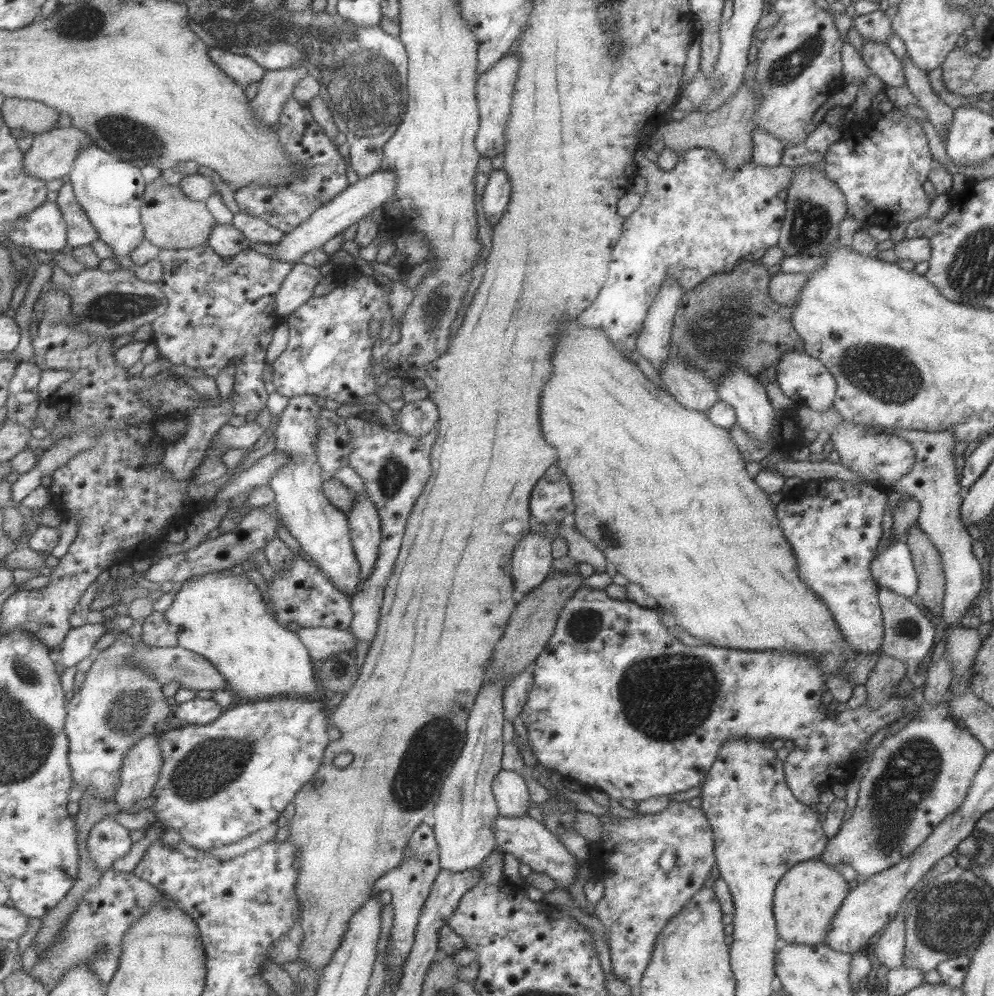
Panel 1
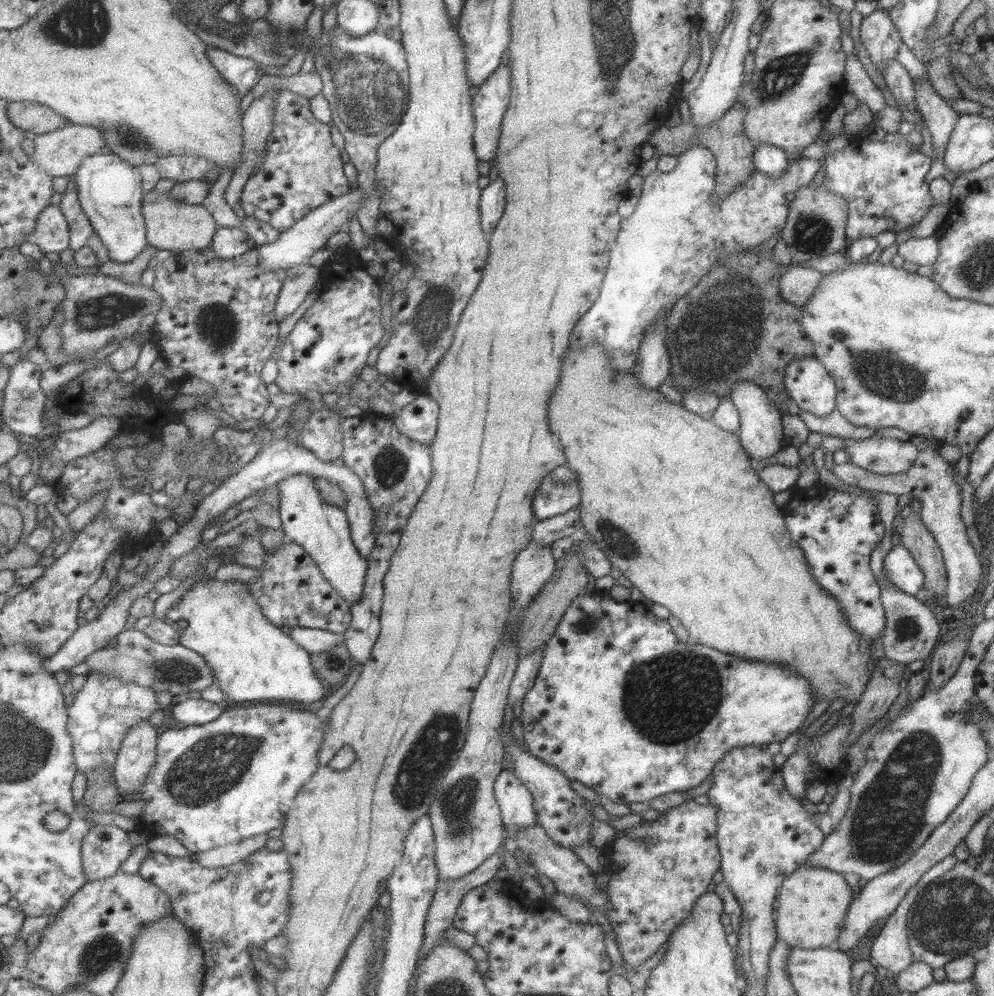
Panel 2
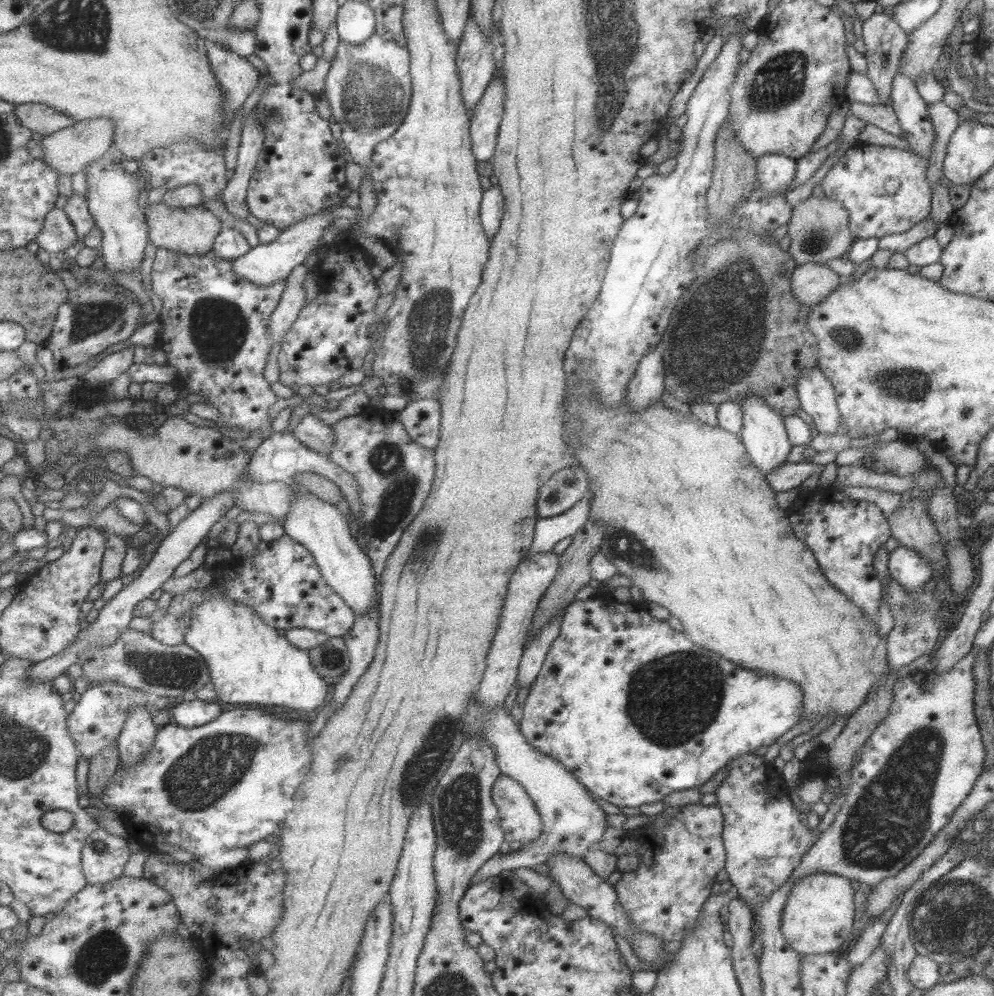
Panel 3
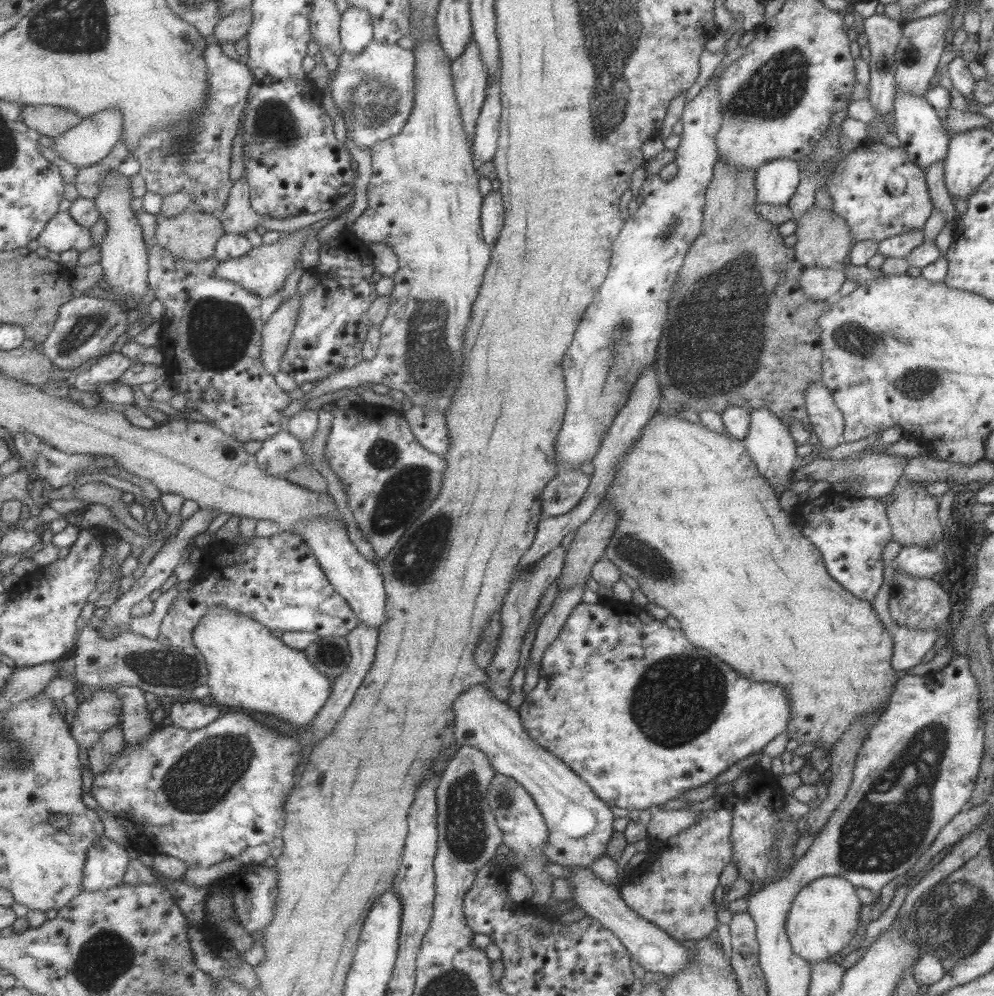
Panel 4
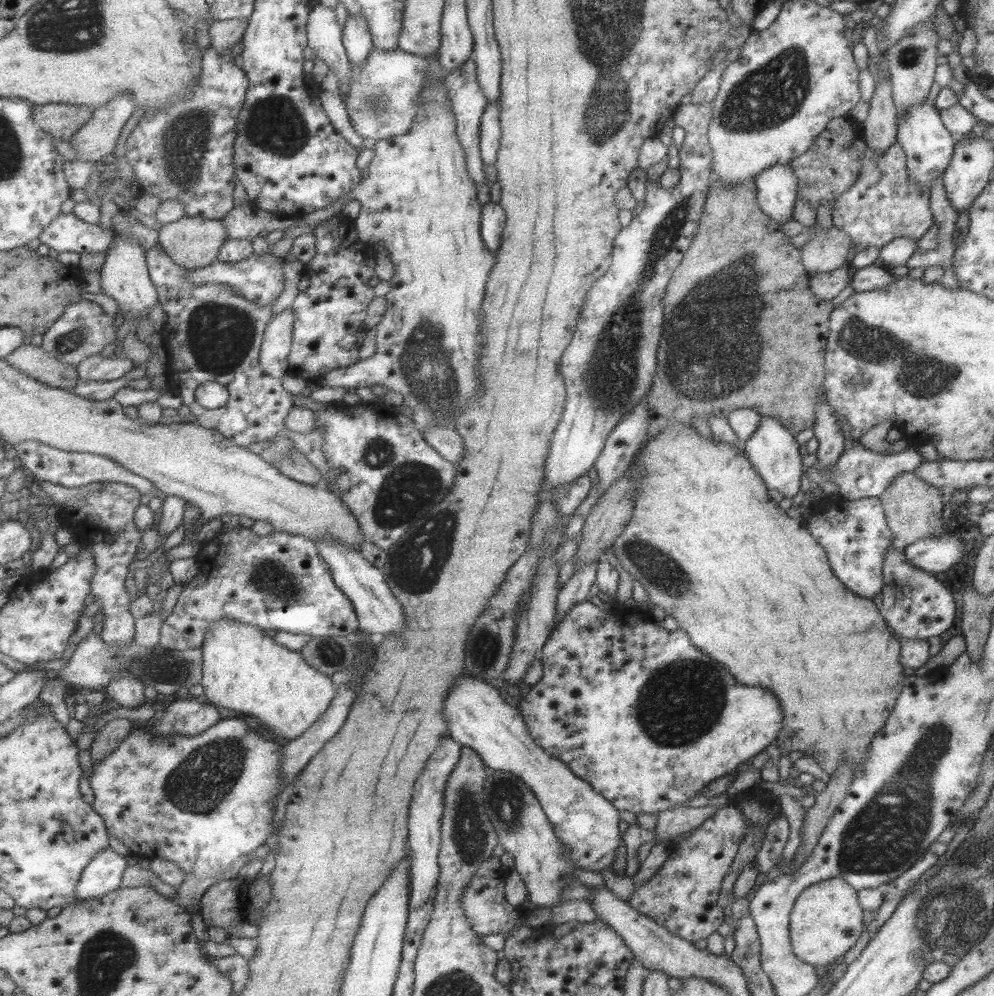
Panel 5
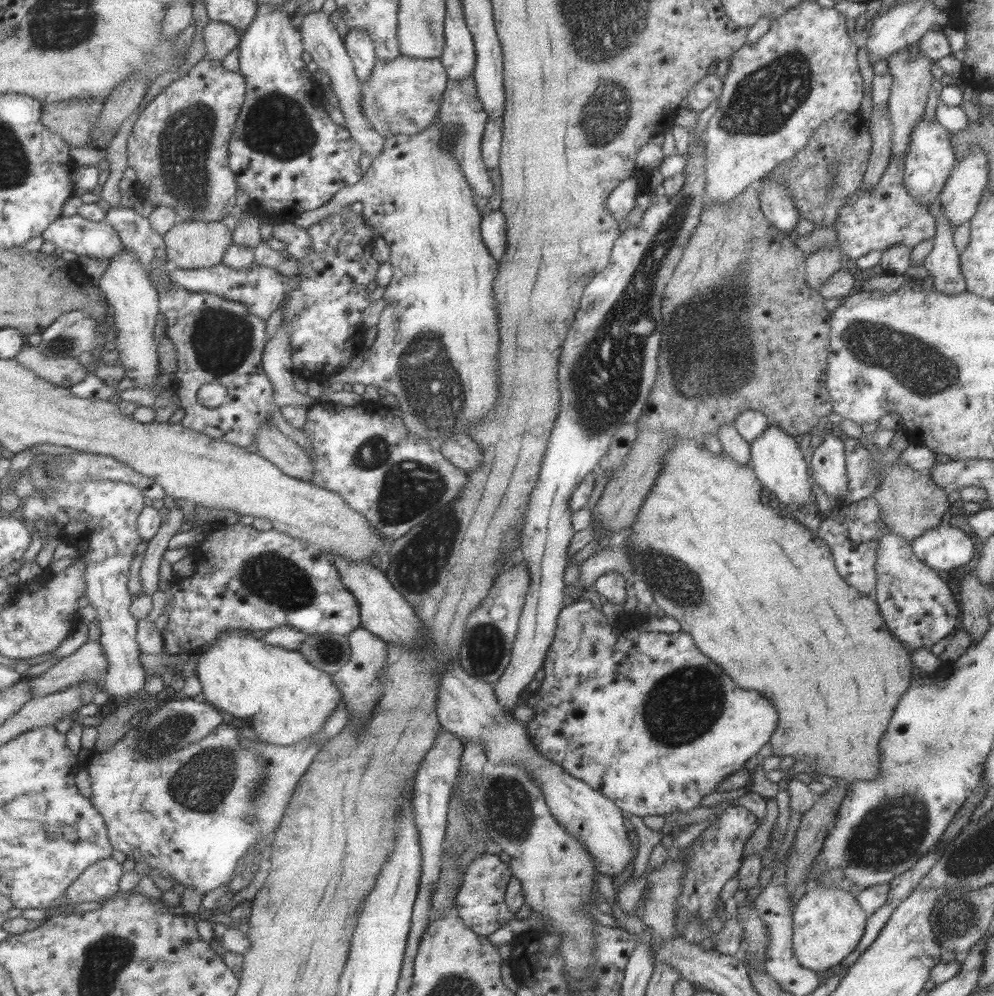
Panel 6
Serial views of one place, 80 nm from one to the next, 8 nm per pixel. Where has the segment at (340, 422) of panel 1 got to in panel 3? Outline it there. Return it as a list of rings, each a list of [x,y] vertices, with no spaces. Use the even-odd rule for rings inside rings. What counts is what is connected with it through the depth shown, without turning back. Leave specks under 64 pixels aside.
[[[313,411],[302,418],[301,422],[293,429],[293,434],[311,450],[328,456],[336,445],[334,426],[328,425]]]

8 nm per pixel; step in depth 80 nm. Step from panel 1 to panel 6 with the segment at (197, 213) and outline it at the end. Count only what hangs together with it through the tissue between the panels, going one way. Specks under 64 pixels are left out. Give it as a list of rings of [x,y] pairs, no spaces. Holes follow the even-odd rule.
[[[185,221],[178,222],[169,232],[164,234],[167,243],[168,258],[173,267],[183,269],[213,268],[223,264],[223,257],[227,249],[234,243],[233,231],[229,230],[223,221],[203,222]]]

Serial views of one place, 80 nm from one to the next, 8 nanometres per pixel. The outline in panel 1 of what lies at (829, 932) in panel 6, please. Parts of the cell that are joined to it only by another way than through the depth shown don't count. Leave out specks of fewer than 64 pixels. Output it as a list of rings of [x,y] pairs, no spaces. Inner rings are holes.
[[[813,858],[791,866],[779,878],[772,898],[772,911],[780,942],[804,945],[821,943],[830,929],[831,917],[834,917],[847,892],[847,882],[833,866],[819,859]]]

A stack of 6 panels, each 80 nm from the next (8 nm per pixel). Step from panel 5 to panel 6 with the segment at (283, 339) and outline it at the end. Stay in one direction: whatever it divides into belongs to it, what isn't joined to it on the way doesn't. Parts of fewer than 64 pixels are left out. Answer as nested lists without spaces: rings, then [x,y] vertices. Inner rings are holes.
[[[283,322],[279,332],[267,342],[263,357],[264,369],[274,382],[276,388],[275,402],[279,404],[281,409],[287,406],[311,408],[318,404],[318,400],[309,394],[297,392],[293,386],[295,371],[292,348],[291,338],[289,338],[285,322]]]

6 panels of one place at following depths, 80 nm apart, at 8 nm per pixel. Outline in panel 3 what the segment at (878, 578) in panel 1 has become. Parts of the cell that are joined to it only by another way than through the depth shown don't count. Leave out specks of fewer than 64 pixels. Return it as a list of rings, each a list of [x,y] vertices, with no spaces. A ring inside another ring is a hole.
[[[900,545],[888,554],[887,570],[891,580],[907,590],[918,590],[931,578],[936,565],[928,564],[914,550]]]

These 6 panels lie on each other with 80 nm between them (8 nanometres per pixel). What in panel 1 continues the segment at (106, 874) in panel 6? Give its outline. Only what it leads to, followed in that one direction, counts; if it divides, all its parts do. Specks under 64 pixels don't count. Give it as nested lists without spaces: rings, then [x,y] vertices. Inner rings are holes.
[[[117,814],[105,816],[88,838],[90,857],[103,874],[112,868],[115,860],[126,857],[134,846],[131,830],[121,826],[115,817]]]

